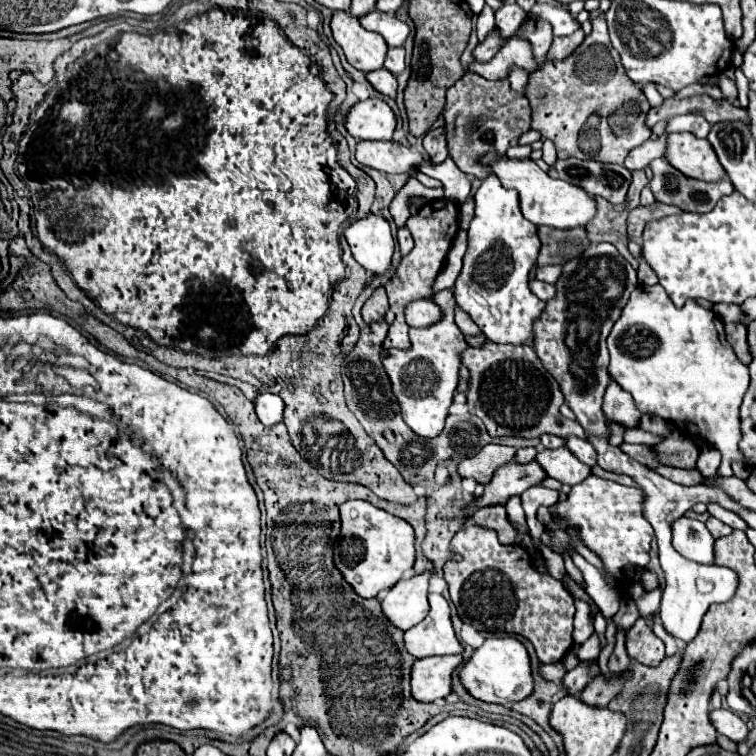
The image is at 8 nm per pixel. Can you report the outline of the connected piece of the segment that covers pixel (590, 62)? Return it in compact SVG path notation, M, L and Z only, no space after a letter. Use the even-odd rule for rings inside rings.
M599 15L591 23L593 31L567 59L547 61L543 69L529 75L525 97L531 105L531 129L539 131L541 137L555 143L557 159L577 157L623 165L627 153L651 137L645 125L649 103L643 91L627 77L619 53L609 41L605 15ZM591 115L603 119L603 145L599 145L597 153L583 153L579 135Z

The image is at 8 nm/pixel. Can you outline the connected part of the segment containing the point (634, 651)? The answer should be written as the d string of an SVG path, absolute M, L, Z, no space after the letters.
M637 619L637 623L627 631L625 649L631 659L647 667L659 665L659 661L665 657L663 641L655 637L651 627L643 619Z

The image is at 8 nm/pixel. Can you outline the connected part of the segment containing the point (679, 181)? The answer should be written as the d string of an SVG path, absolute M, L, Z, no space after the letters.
M655 159L651 163L653 179L649 183L657 201L675 205L683 211L691 213L707 213L715 203L733 193L733 185L729 179L719 181L695 181L687 179L685 175L677 175L677 171L665 163L665 159Z

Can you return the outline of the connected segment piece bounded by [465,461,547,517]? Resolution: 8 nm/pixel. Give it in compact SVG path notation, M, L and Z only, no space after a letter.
M511 461L493 473L491 481L485 485L483 495L475 497L471 501L465 515L471 517L471 513L475 509L489 507L489 505L507 505L507 501L513 495L521 495L525 489L539 485L545 477L547 475L543 475L543 469L535 461L527 463L527 465L519 465L519 463Z

